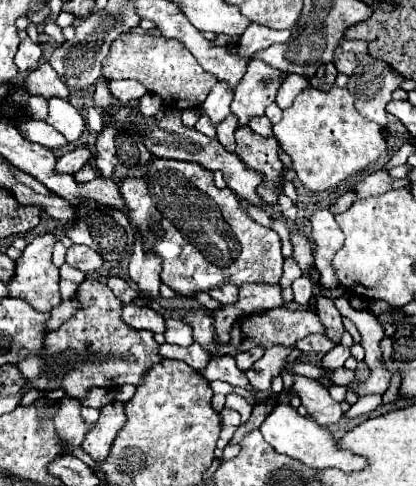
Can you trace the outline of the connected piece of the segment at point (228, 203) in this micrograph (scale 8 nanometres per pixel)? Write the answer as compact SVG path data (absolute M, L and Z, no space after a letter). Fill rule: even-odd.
M155 159L147 165L147 175L141 179L123 179L119 191L129 209L129 221L143 235L145 247L157 253L163 261L161 281L169 285L179 295L193 295L201 291L209 291L211 287L219 287L221 283L245 285L245 283L269 283L277 285L283 273L283 255L279 235L263 225L257 225L245 209L239 205L235 193L231 189L217 189L213 185L213 173L199 167L197 163L183 163L173 159ZM153 223L163 227L163 235L157 237L149 231Z

